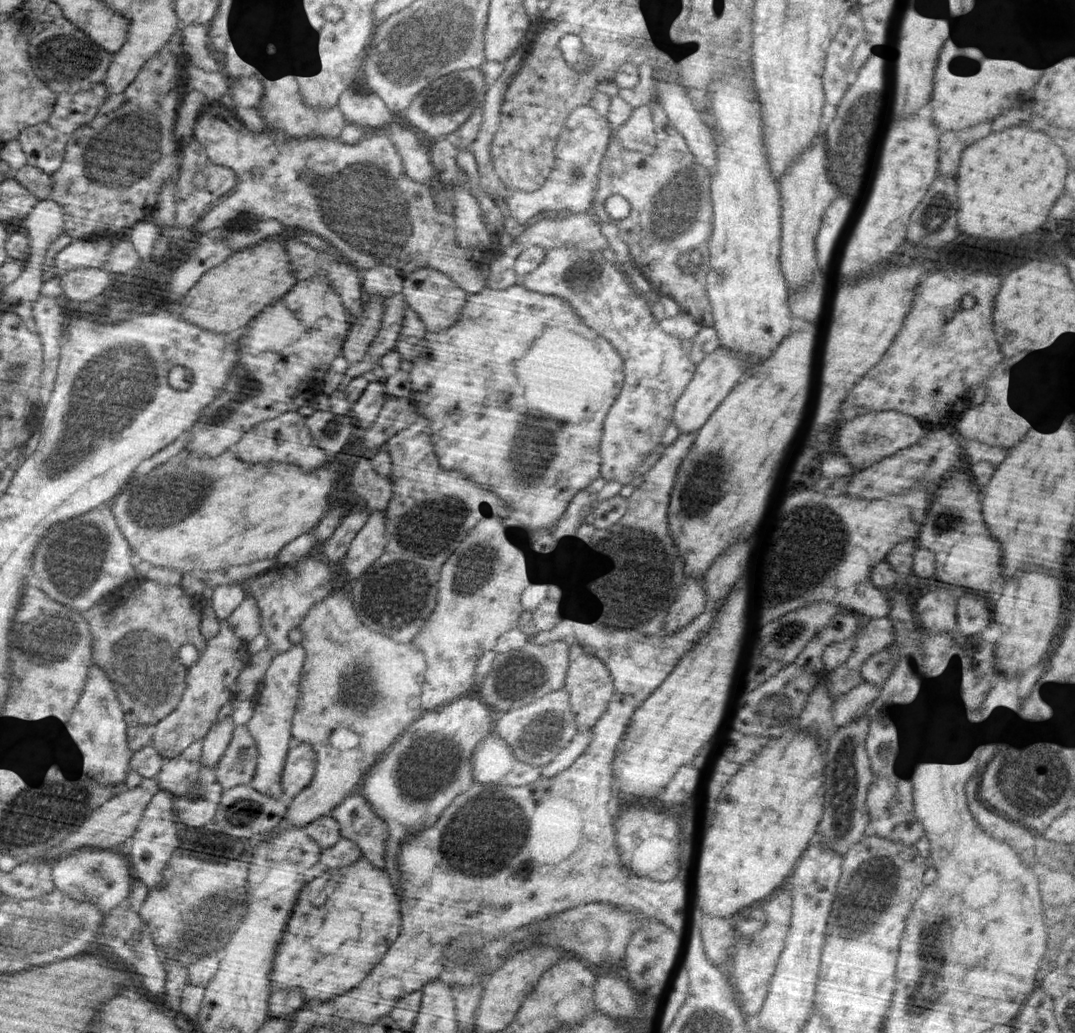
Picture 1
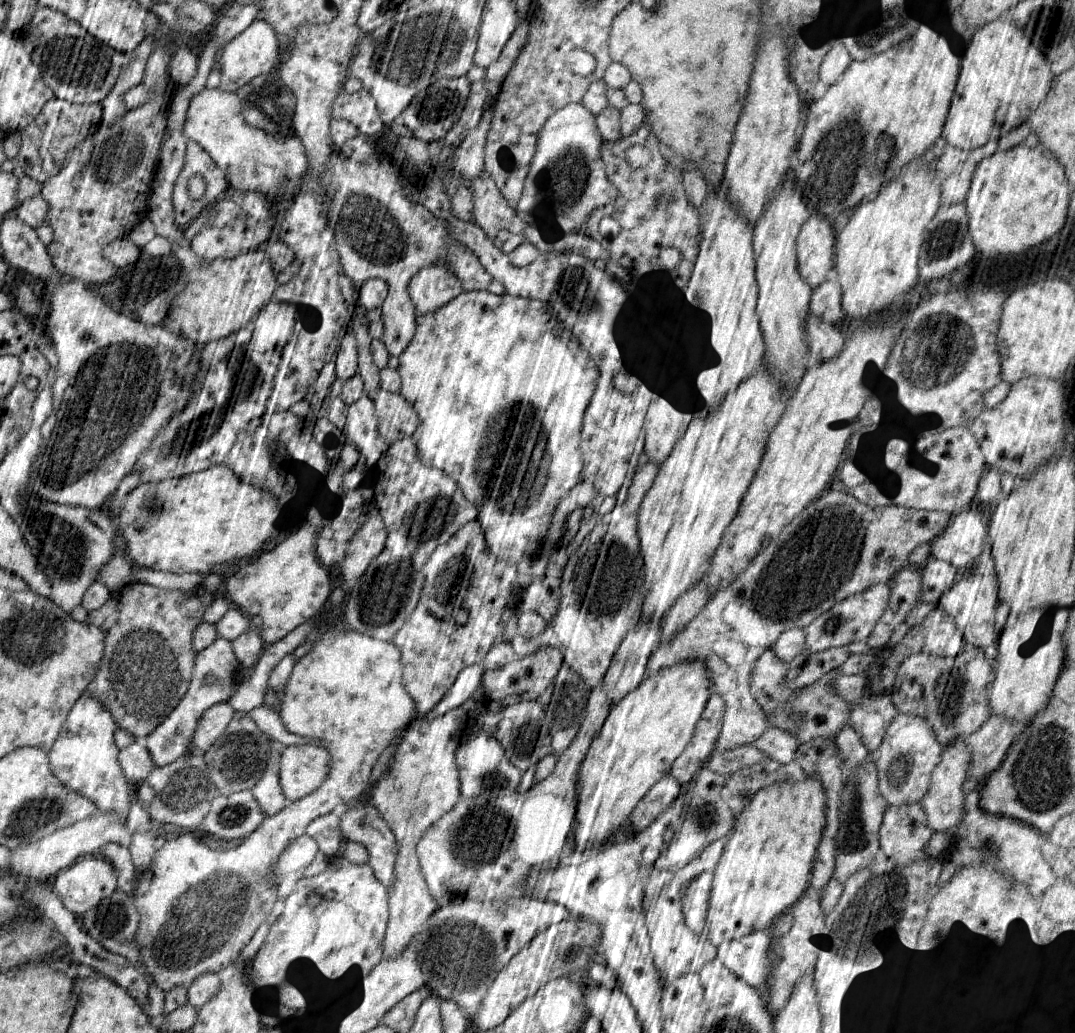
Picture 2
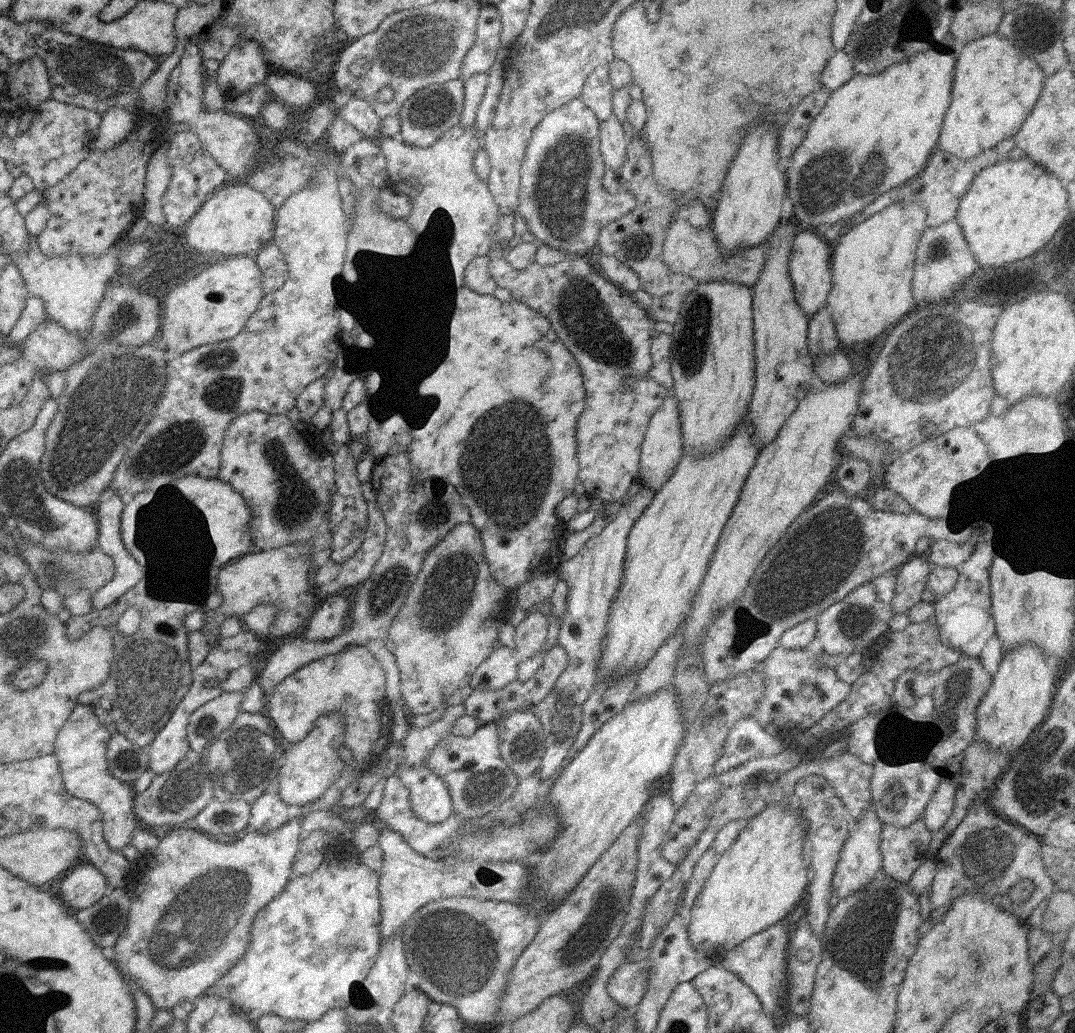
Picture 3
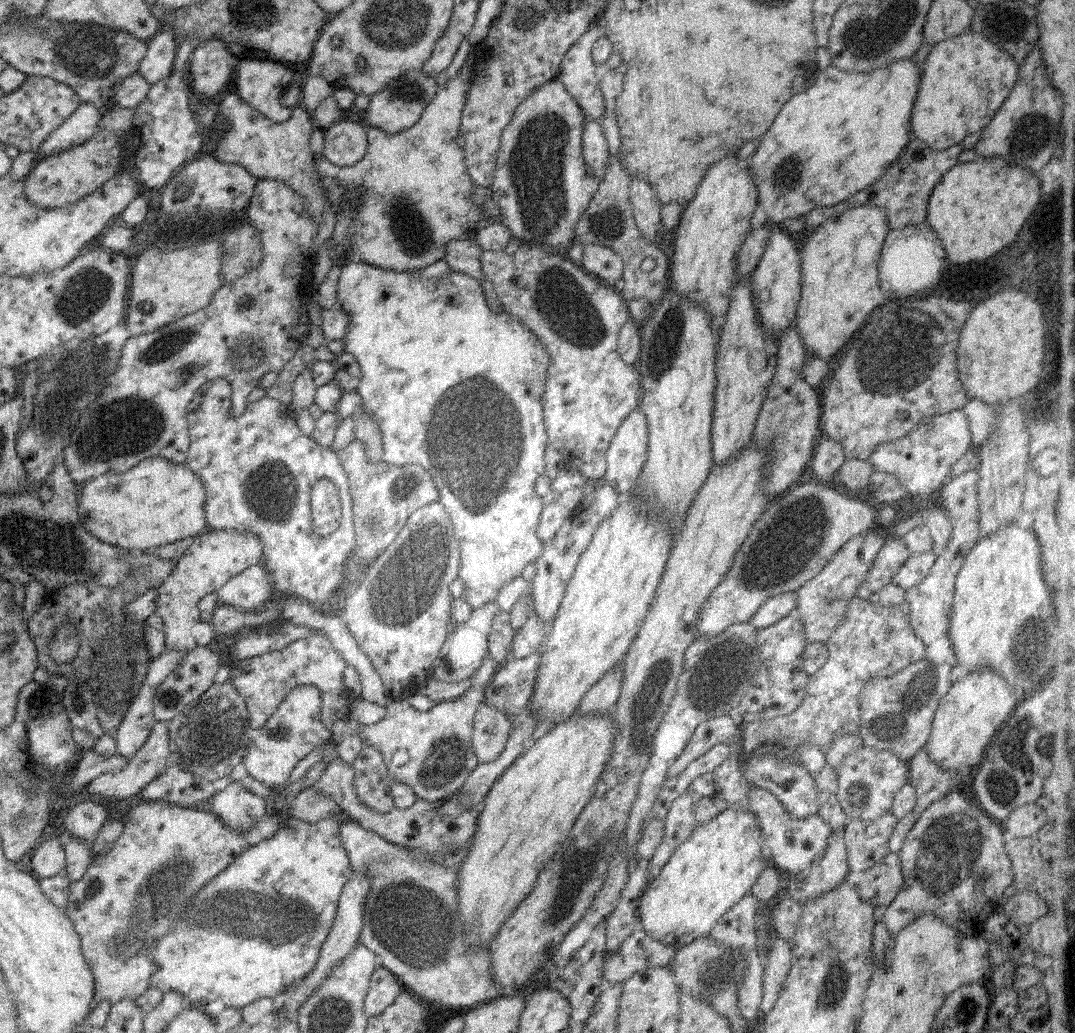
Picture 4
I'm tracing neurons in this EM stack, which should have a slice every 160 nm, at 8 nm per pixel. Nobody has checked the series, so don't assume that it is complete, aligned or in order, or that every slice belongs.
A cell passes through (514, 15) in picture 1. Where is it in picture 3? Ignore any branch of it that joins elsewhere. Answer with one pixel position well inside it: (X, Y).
(479, 61)

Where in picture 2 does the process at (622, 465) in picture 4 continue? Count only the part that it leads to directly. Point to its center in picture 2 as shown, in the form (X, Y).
(670, 415)

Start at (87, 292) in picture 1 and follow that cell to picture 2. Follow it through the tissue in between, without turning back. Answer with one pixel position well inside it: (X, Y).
(23, 248)

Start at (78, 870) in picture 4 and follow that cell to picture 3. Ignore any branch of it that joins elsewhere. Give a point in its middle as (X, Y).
(35, 788)

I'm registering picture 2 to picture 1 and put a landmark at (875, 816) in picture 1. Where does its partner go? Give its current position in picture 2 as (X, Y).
(885, 818)

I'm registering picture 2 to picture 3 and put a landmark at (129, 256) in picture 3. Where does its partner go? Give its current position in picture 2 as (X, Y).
(129, 256)

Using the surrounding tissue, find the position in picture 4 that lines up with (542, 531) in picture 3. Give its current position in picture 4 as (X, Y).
(513, 510)

